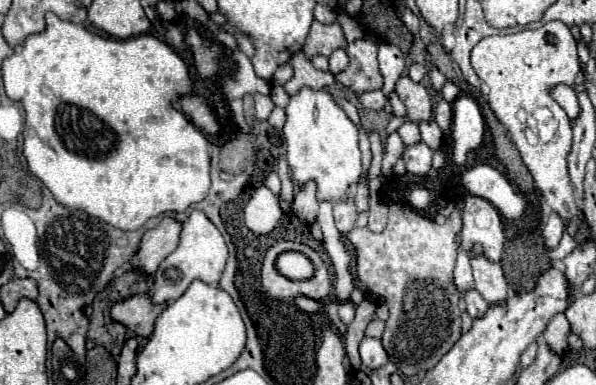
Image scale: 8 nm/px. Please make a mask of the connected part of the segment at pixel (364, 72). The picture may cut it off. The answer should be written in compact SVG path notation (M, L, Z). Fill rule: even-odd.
M358 39L348 43L346 51L350 55L350 65L342 73L334 75L336 81L350 87L358 95L366 91L382 89L384 81L378 69L378 59L376 59L378 47L368 39Z

